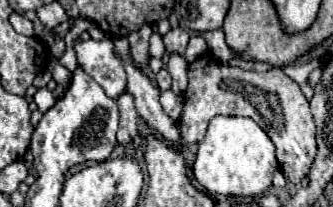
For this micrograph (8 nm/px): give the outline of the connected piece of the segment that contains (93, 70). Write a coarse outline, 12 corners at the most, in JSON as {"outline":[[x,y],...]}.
{"outline":[[111,40],[75,42],[79,66],[107,96],[125,92],[125,66]]}

